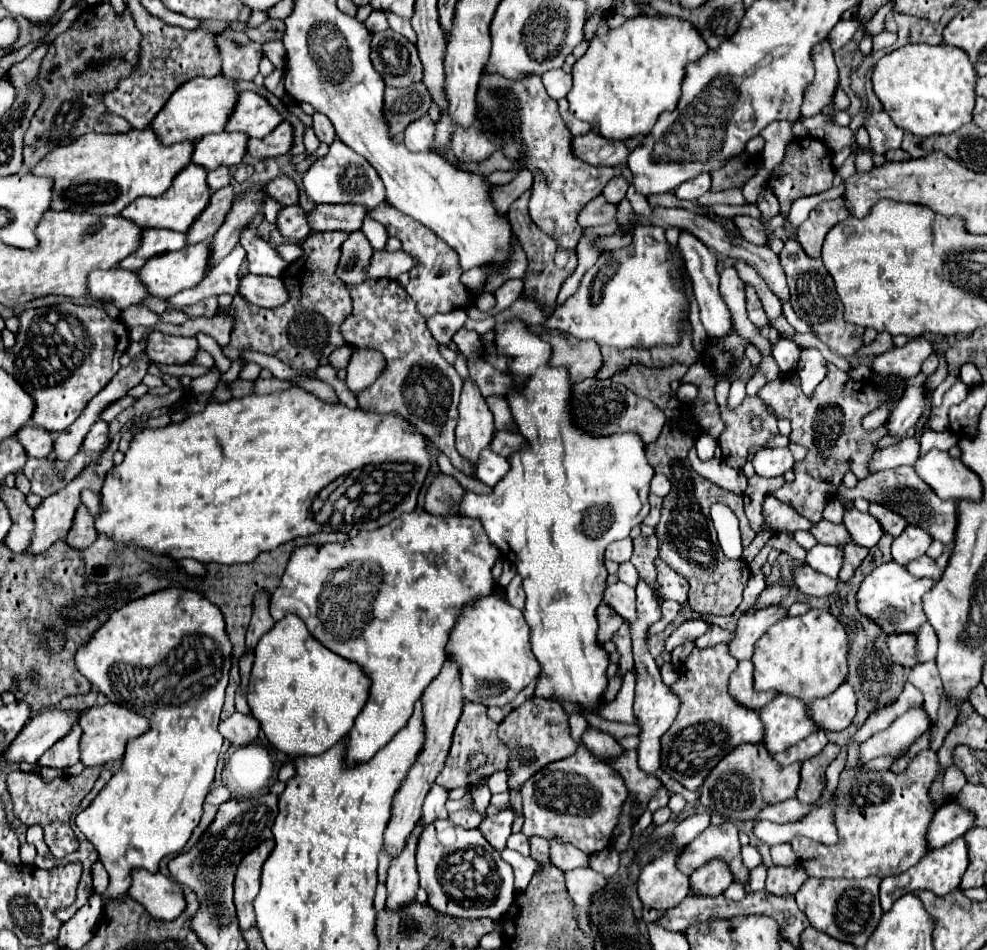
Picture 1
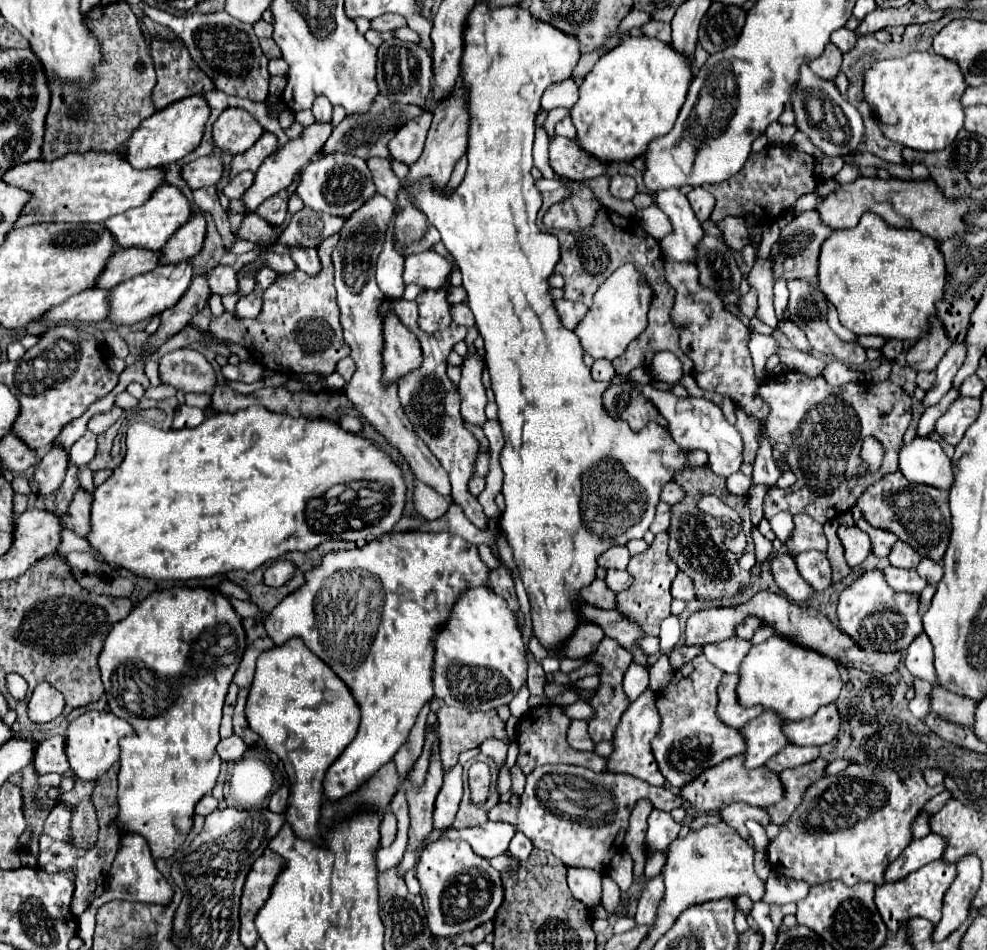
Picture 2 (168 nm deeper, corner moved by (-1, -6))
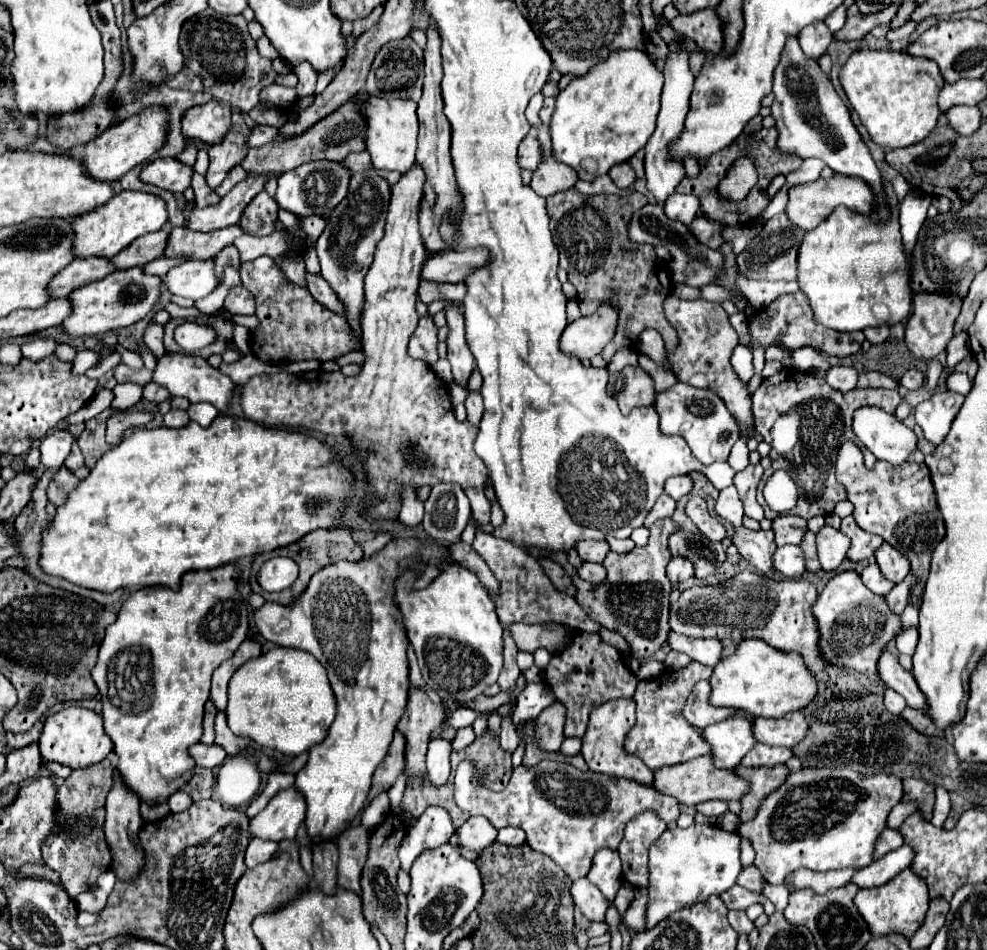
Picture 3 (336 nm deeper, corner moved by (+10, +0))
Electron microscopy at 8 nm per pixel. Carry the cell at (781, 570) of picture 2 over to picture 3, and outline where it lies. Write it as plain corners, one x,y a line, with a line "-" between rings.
738,527
734,533
734,545
740,555
760,573
774,571
772,555
776,551
774,533
772,531
750,531
746,527

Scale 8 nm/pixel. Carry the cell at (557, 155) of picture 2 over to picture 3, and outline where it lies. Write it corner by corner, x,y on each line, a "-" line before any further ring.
528,135
526,141
522,141
522,145
520,145
520,149
518,149
518,163
520,163
520,167
534,171
534,169
540,165
542,159
544,159
542,145
538,143
536,137

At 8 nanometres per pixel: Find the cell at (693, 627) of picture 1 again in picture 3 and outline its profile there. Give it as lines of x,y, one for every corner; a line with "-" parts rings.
742,571
734,579
714,585
714,587
690,587
686,589
680,599
670,607
670,627
674,633
686,635
686,637
714,637
714,639
726,639
730,637
732,641
756,637
766,641
768,645
784,651
796,651
802,655
806,661
806,667
812,673
824,671
828,661
822,657
820,651
820,635
818,635
818,625
812,613
812,605
818,599
816,587
806,581
806,579
772,579
770,575
754,573
754,571

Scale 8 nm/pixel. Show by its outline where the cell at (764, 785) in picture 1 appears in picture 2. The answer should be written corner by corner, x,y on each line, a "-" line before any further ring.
737,755
725,763
719,763
717,767
711,767
701,777
693,779
693,783
687,783
681,789
681,797
695,809
695,811
721,811
723,807
743,801
747,805
755,807
769,807
783,799
783,785
777,777
777,773
767,771
767,767
757,769
745,769
743,767
745,755

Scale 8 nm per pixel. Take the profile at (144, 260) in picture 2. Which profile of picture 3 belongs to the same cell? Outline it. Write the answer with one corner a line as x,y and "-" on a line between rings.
80,257
74,259
66,269
62,269
50,283
52,299
66,297
74,289
88,285
90,281
98,281
110,273
114,273
116,267
108,257

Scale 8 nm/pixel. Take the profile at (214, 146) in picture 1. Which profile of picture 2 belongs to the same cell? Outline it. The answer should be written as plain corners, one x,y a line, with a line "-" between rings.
201,157
195,159
191,163
185,163
181,167
181,177
185,179
185,183
195,191
207,185
217,185
219,179
223,177
223,165
219,157

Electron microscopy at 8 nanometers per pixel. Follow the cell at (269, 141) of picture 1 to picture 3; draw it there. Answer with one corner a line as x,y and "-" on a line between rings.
234,111
234,121
232,121
232,129
226,137
226,141
222,141
222,145
212,145
208,155
210,155
210,167
206,173
206,181
208,185
214,189
220,181
224,181
226,173
240,165
242,159
248,153
248,137
250,137
252,129
244,123
242,115

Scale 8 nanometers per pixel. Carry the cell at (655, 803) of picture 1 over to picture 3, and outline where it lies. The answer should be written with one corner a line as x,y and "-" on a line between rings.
638,813
626,825
626,835
618,845
622,859
622,875
634,887
648,885
648,849
666,831
666,823
658,813

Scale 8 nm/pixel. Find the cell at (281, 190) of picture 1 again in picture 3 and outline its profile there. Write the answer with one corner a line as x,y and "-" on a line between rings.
262,191
248,203
248,207
244,209
238,223
242,225
242,229
248,235
264,237
264,235
274,233
276,213
278,213
278,203
274,201
274,197
270,197
266,191

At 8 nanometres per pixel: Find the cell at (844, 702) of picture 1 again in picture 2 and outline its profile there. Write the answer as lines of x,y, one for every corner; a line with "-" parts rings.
831,703
827,707
821,707
809,719
803,719
797,723
783,723
783,735
787,735
789,743
797,747
825,745
835,739
839,725
841,725
841,719
839,719
837,705

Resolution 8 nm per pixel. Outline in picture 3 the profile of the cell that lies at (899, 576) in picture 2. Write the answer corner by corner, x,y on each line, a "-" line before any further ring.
870,563
870,565
862,571
862,581
864,581
864,585
866,585
872,593
878,593
878,595
886,595
886,593
894,587
894,583
888,581
888,579
882,575
882,571
880,571
880,567
878,567
876,563

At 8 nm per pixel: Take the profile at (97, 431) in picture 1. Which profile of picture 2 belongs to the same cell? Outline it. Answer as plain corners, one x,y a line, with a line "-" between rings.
87,431
71,449
69,449
69,463
83,467
87,465
97,451
97,435
93,435
91,431

